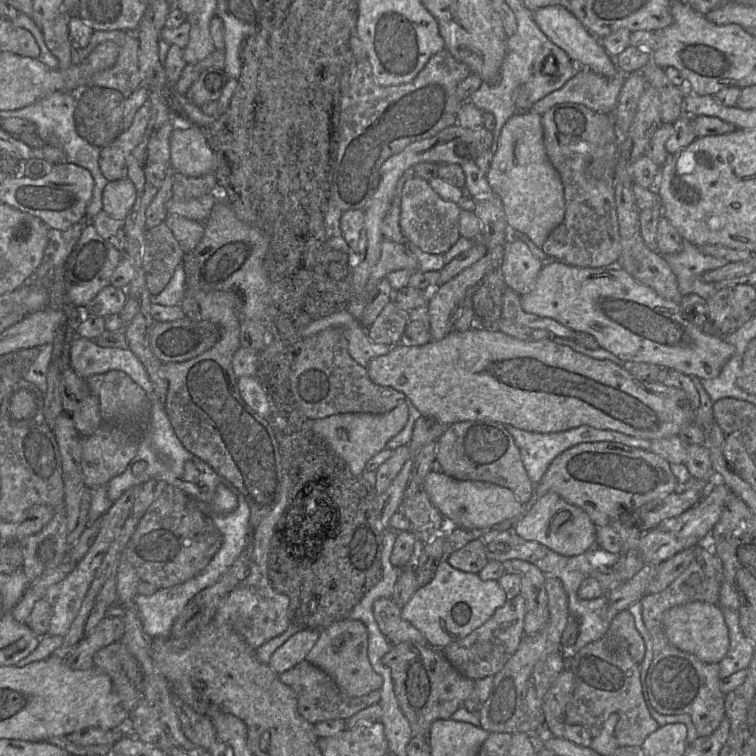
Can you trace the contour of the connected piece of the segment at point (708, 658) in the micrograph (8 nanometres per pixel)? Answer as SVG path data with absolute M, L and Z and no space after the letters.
M692 601L674 606L663 616L665 635L679 650L694 654L706 663L720 663L729 649L729 632L722 608L719 604L704 601Z

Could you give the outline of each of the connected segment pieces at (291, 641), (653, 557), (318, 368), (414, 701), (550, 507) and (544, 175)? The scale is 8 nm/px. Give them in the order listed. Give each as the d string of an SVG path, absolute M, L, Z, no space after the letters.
M303 629L293 634L271 656L268 665L277 674L291 669L304 659L317 642L320 631L316 629Z
M655 527L643 534L638 549L644 564L659 565L686 549L685 542L674 533Z
M339 328L302 340L291 366L290 389L299 410L312 421L344 413L384 414L406 401L402 392L371 381L367 368L349 355L348 341Z
M402 642L392 645L390 651L382 657L382 663L391 671L394 693L401 711L409 722L412 737L425 736L428 738L433 722L439 719L450 719L474 689L475 681L459 673L443 655L441 649L429 644Z
M433 470L425 477L421 490L427 493L450 527L480 533L511 526L522 539L538 542L563 556L579 555L597 547L596 526L587 513L553 492L535 499L526 509L508 488L487 482L457 480Z
M530 110L516 112L505 122L486 178L494 194L502 201L510 230L526 235L541 247L565 216L561 178L544 147L542 115Z

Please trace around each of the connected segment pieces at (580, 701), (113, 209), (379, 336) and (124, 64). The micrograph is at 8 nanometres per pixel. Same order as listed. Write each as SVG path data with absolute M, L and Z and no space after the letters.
M608 632L601 639L590 642L578 650L572 659L570 671L573 674L573 693L566 707L565 721L571 725L581 725L586 728L592 738L600 734L603 723L612 713L619 715L614 736L619 746L642 746L645 739L660 725L651 716L642 693L640 680L640 665L631 657L628 643L620 637Z
M129 178L110 181L102 194L103 211L116 220L125 220L136 199L136 190Z
M392 299L366 330L367 336L374 343L396 346L411 320L410 311L399 307Z
M95 30L86 47L75 48L72 51L72 62L73 64L79 64L99 44L107 41L112 41L120 47L119 56L112 67L95 74L91 78L89 85L115 89L127 98L141 87L142 83L142 75L138 64L139 42L136 37L136 31Z

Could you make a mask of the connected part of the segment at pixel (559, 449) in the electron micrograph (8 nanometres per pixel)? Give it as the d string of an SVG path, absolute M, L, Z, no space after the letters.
M507 425L505 427L512 435L517 447L520 450L520 456L524 469L530 482L533 484L533 487L540 482L555 457L577 444L607 441L621 443L633 448L649 449L651 443L649 440L634 438L612 430L599 430L588 425L582 425L569 430L553 433L530 432L515 428L511 425Z

